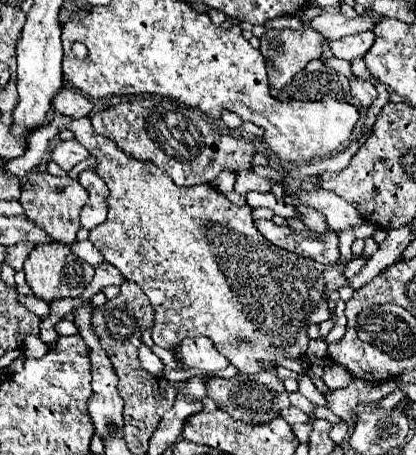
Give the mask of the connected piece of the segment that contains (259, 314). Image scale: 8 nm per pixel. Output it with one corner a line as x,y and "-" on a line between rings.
90,117
68,121
66,129
74,131
76,139
98,159
94,167
102,181
108,185
110,195
106,199
108,217
102,225
90,231
92,245
112,263
128,281
142,287
154,307
154,329
152,339
158,347
174,349
186,337
204,335
212,339
216,349
238,369
242,375
256,375
260,371
274,369
278,359
298,359
308,347
308,327
330,319
328,297
332,291
346,285
342,269
352,257
350,245
354,239
367,239
374,234
374,224
365,222
352,229
342,231
342,261
325,266
312,259
302,259
282,251
272,243
266,243
254,227
252,207
238,207
226,199
224,193
212,185
202,183
194,187
174,187
170,177
164,173
154,175
152,163
142,163
122,155
110,139
92,131

